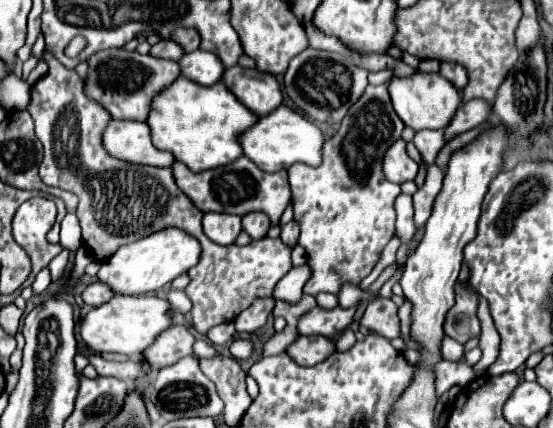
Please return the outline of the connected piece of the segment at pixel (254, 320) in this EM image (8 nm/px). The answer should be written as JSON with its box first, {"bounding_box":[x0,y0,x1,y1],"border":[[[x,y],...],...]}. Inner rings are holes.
{"bounding_box":[235,298,275,334],"border":[[[257,298],[253,306],[249,306],[245,312],[241,312],[235,318],[235,328],[241,334],[255,334],[259,328],[263,328],[267,316],[271,314],[275,306],[273,298]]]}

